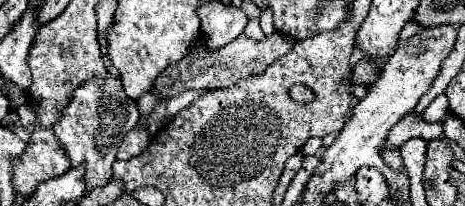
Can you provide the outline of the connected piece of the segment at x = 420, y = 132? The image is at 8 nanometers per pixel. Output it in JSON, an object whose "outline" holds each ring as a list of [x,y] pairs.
{"outline":[[[410,112],[406,114],[406,118],[402,118],[388,134],[386,146],[382,148],[382,152],[386,148],[400,148],[406,140],[410,138],[422,138],[422,140],[434,140],[434,138],[442,138],[444,136],[444,124],[442,122],[426,122],[422,114]]]}

